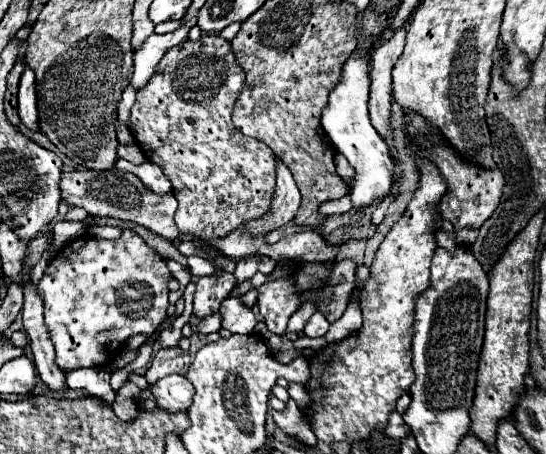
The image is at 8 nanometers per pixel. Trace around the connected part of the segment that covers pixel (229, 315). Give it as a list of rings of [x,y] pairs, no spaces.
[[[227,296],[227,300],[223,300],[221,314],[223,314],[223,328],[227,328],[233,334],[235,332],[249,334],[257,324],[253,310],[243,304],[241,296]]]

